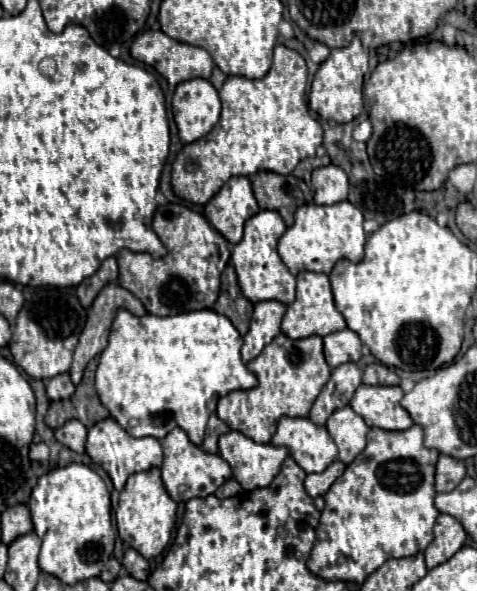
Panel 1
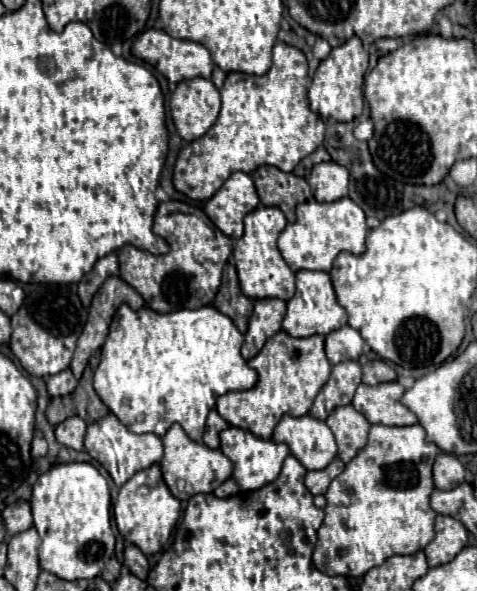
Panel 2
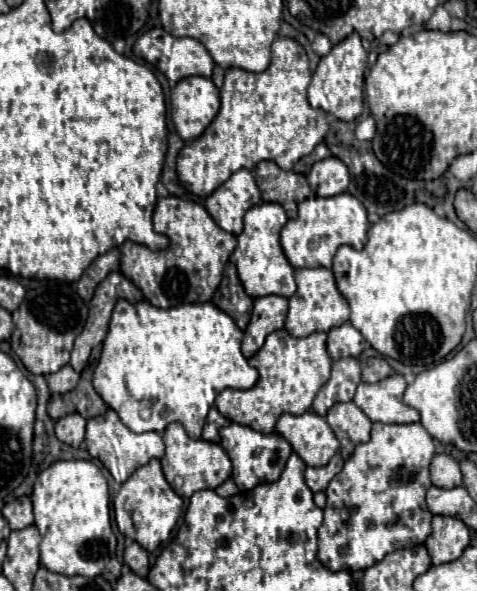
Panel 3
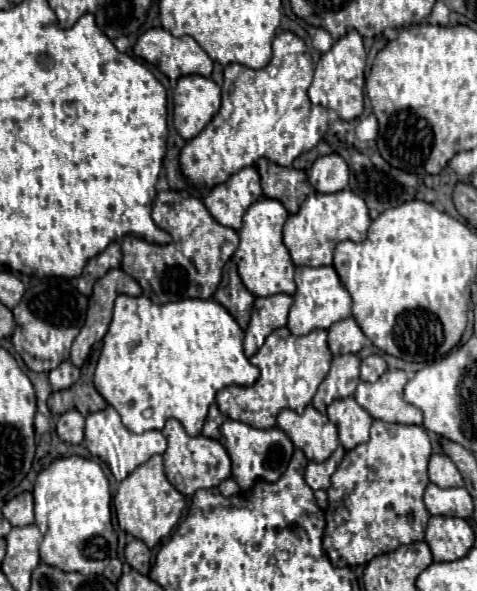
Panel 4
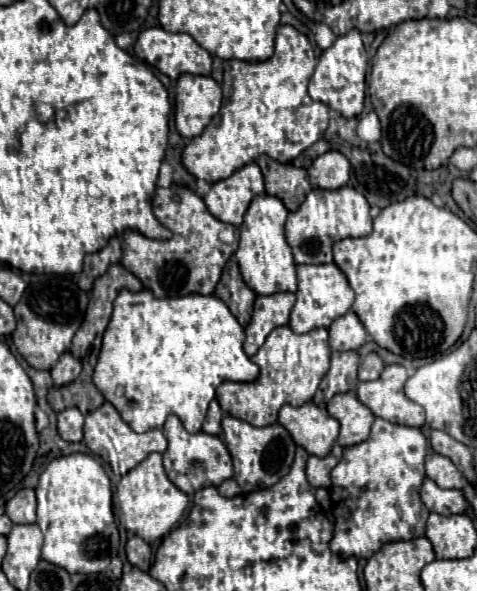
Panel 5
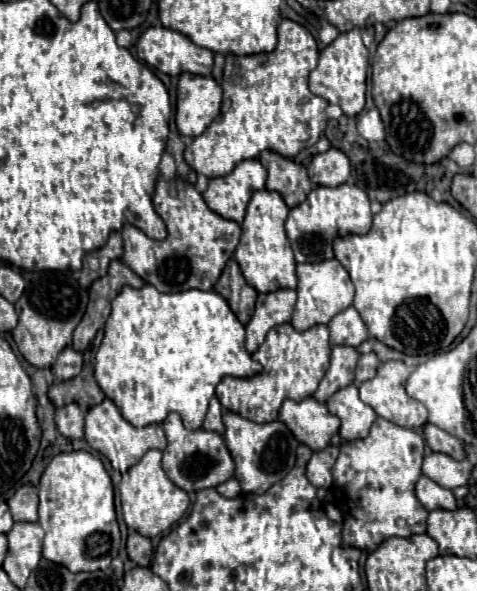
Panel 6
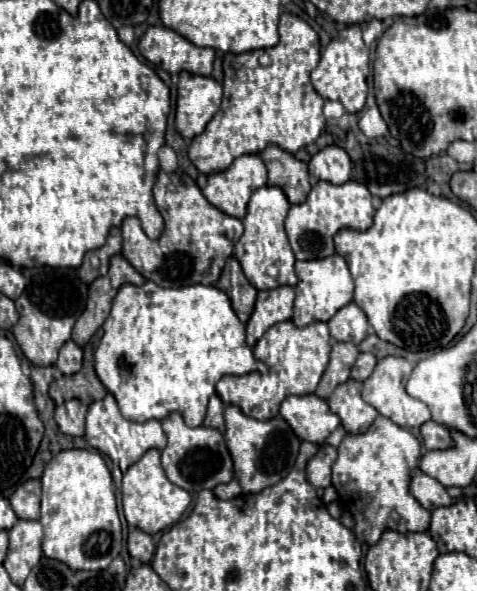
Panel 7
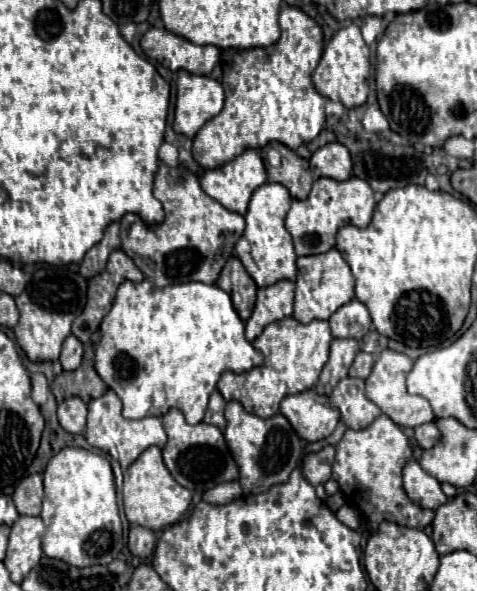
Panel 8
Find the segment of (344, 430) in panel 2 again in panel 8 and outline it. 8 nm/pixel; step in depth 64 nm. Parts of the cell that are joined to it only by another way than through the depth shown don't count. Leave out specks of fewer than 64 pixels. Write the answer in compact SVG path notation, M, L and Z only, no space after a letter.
M348 376L340 380L340 384L332 390L330 400L332 400L332 406L340 410L342 422L352 430L366 428L382 414L382 410L366 398L362 378Z

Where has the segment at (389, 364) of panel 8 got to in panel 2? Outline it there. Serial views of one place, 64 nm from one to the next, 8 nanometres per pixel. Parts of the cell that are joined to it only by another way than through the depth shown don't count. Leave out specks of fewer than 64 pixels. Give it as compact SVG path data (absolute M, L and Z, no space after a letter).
M398 380L382 382L376 386L360 384L352 406L366 416L370 424L384 424L384 426L410 426L416 424L416 414L406 408L400 398L404 394L404 386Z

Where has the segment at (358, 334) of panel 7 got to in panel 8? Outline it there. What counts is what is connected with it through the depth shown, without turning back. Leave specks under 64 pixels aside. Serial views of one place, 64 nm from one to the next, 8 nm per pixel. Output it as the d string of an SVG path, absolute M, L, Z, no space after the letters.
M354 298L330 316L330 328L334 338L360 340L372 328L372 318L366 306Z

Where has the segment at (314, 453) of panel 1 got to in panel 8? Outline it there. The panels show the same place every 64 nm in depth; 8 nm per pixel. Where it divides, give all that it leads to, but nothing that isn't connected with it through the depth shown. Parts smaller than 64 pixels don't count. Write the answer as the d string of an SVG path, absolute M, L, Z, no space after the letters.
M312 388L286 396L280 402L280 414L290 420L296 434L306 442L328 438L340 420L340 412L330 406L328 396L320 396Z

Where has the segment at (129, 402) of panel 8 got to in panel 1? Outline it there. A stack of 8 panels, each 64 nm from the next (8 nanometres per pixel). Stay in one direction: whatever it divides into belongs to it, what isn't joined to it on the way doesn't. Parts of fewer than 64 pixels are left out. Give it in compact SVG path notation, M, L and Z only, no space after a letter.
M122 308L110 328L108 346L100 354L94 387L102 404L110 410L110 416L130 436L154 436L162 440L174 426L180 426L194 444L202 444L206 422L208 416L216 412L216 402L228 392L248 390L258 384L256 376L242 362L240 348L242 336L234 324L214 310L196 310L162 318L154 314L134 316Z

